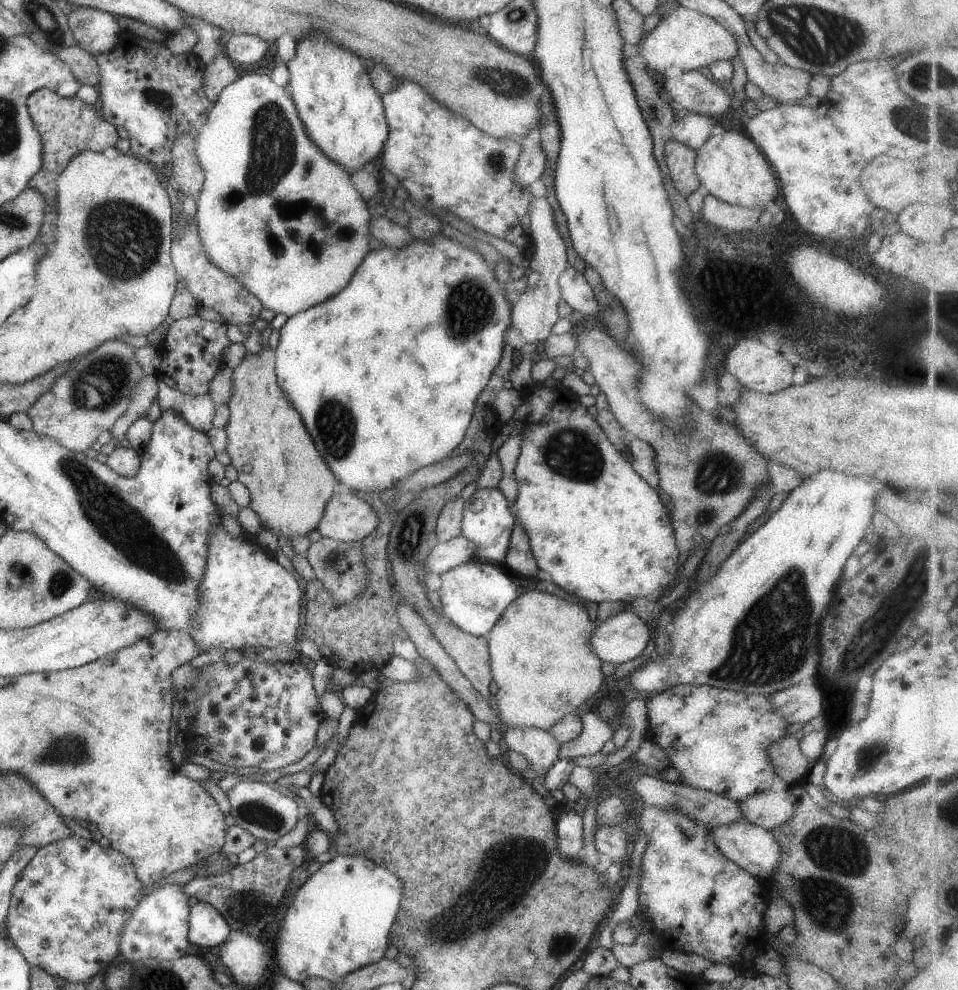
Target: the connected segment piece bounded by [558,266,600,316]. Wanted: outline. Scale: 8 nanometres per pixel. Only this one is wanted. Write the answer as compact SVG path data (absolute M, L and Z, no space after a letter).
M567 266L558 280L562 298L578 312L593 316L598 314L598 302L596 296L586 277L581 275L578 270Z

